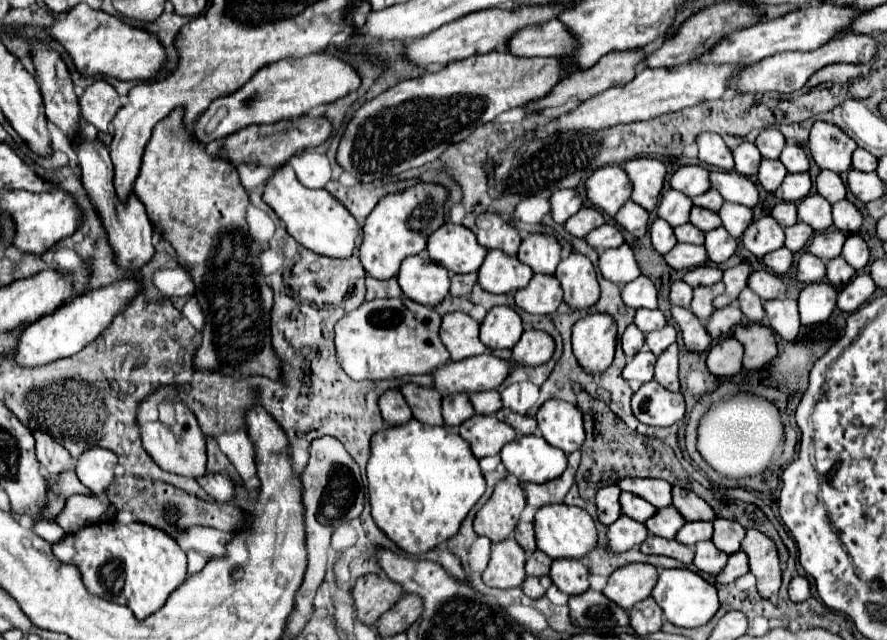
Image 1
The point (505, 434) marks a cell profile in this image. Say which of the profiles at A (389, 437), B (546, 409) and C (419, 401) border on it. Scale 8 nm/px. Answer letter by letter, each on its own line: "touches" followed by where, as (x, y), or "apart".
A: touches (469, 445)
B: apart
C: apart

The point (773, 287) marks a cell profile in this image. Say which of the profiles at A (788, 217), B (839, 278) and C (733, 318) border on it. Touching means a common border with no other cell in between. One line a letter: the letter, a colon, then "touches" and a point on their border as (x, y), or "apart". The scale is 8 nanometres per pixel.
A: apart
B: apart
C: apart

